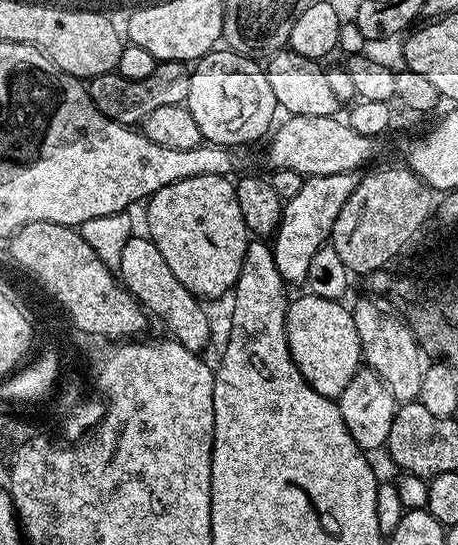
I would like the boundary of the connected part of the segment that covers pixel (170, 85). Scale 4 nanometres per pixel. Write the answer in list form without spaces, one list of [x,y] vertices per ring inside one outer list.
[[[161,61],[156,64],[149,79],[125,79],[117,71],[90,78],[89,92],[95,109],[106,117],[124,123],[139,123],[144,117],[157,111],[157,107],[184,104],[189,95],[190,78],[191,69],[184,62]]]

